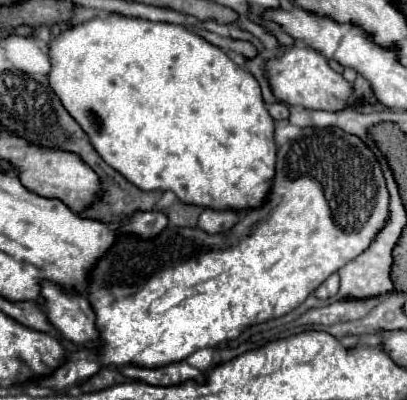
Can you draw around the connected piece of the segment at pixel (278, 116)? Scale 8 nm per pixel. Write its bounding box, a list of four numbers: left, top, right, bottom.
[269,102,289,120]

